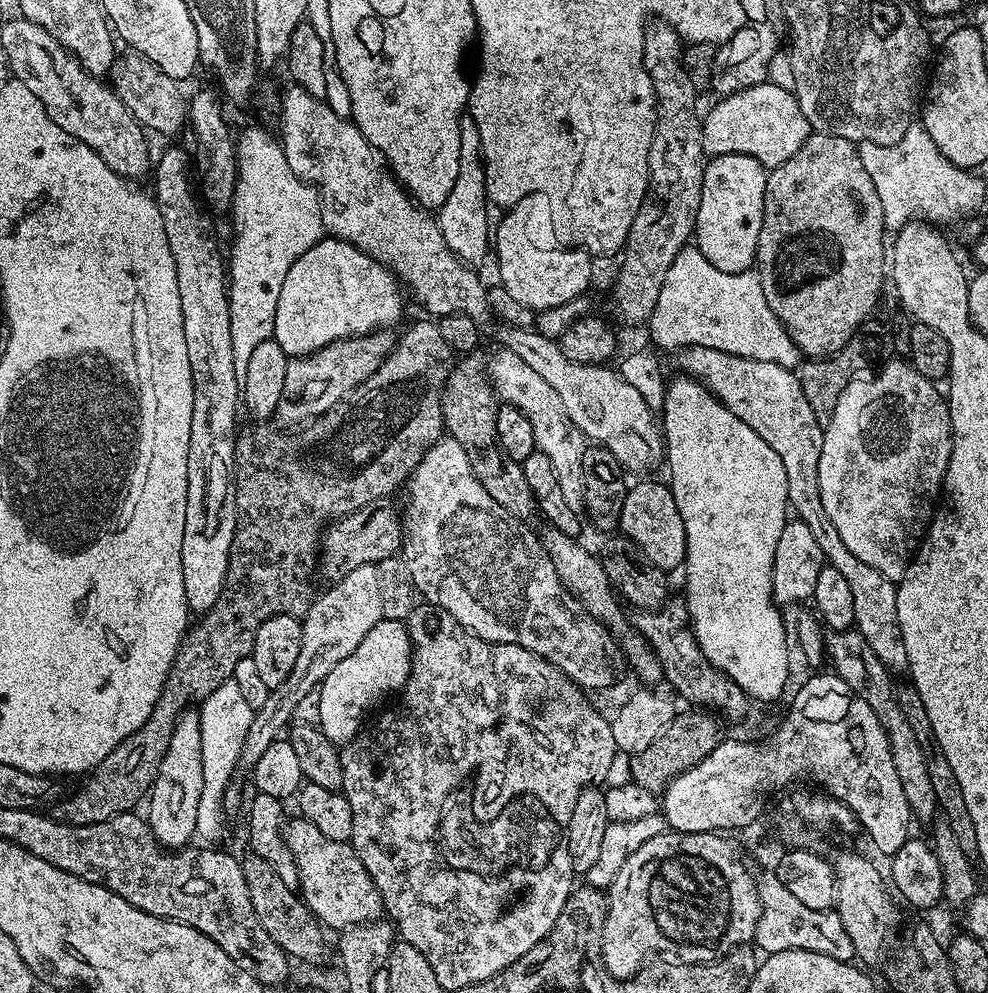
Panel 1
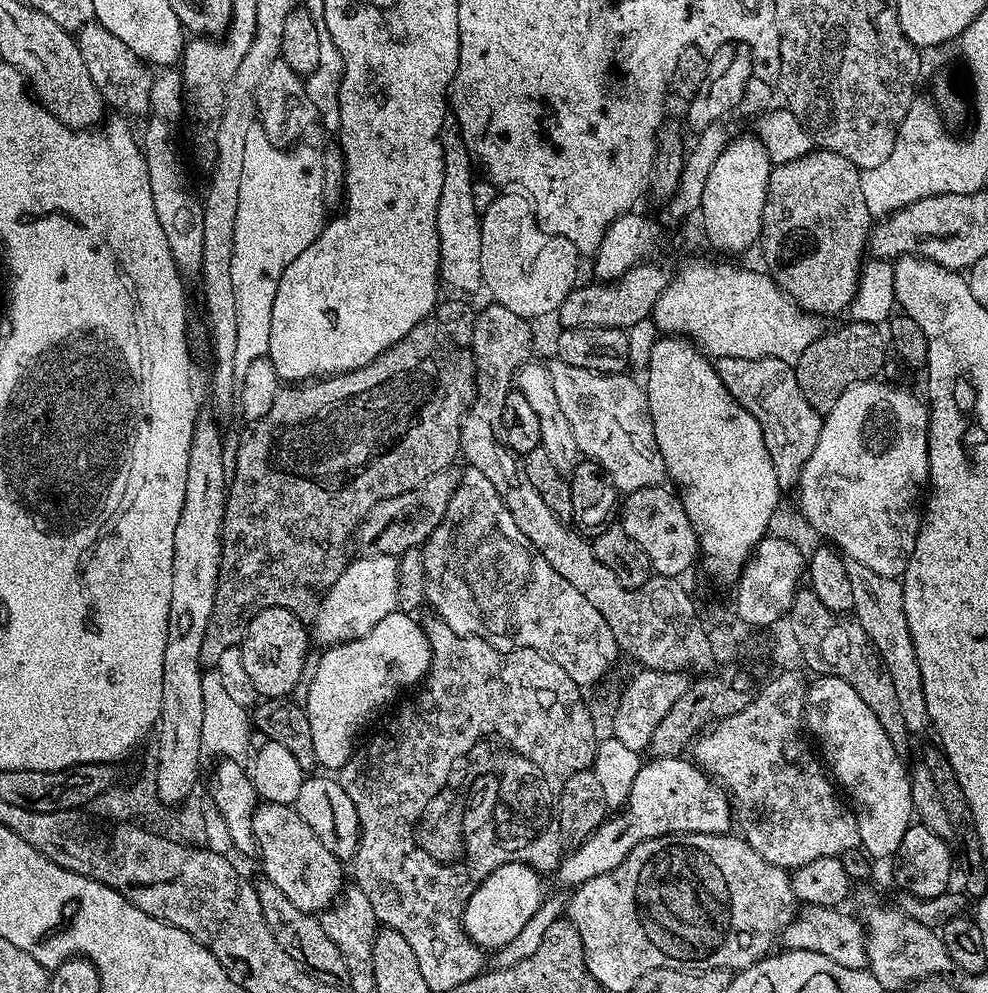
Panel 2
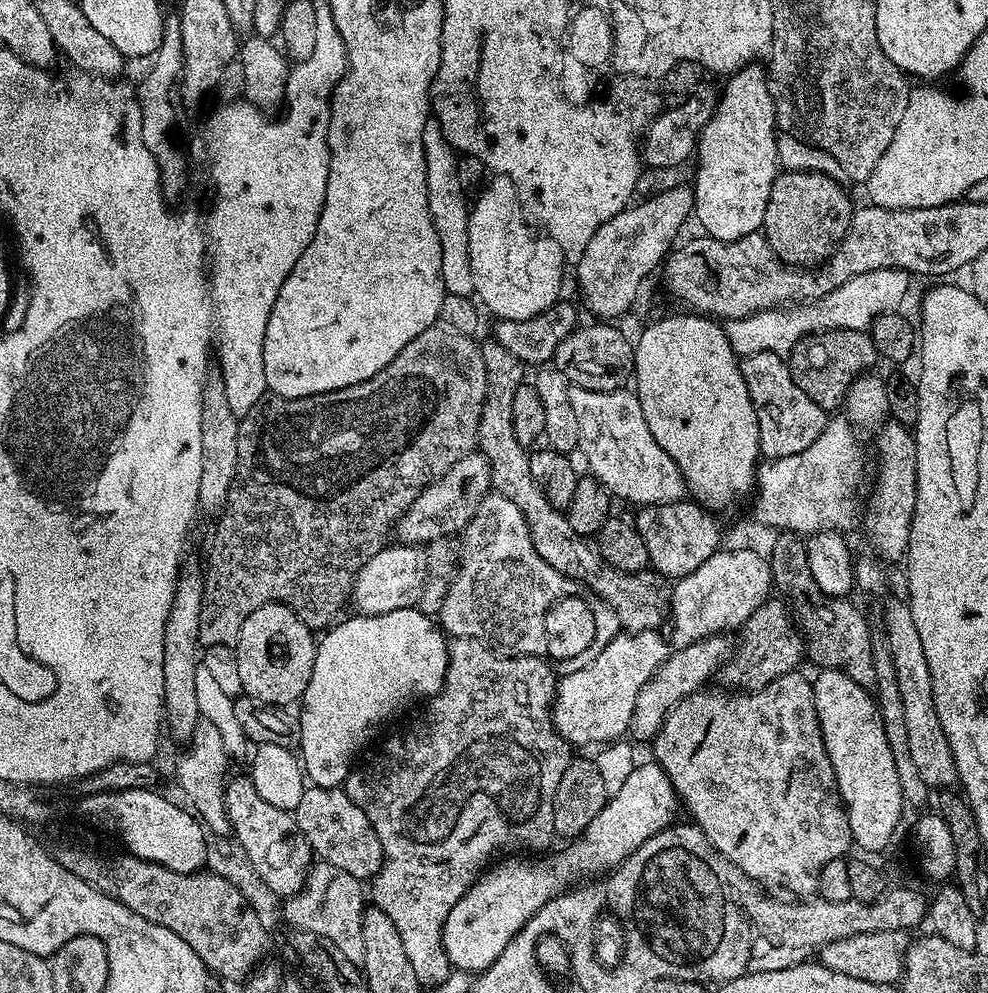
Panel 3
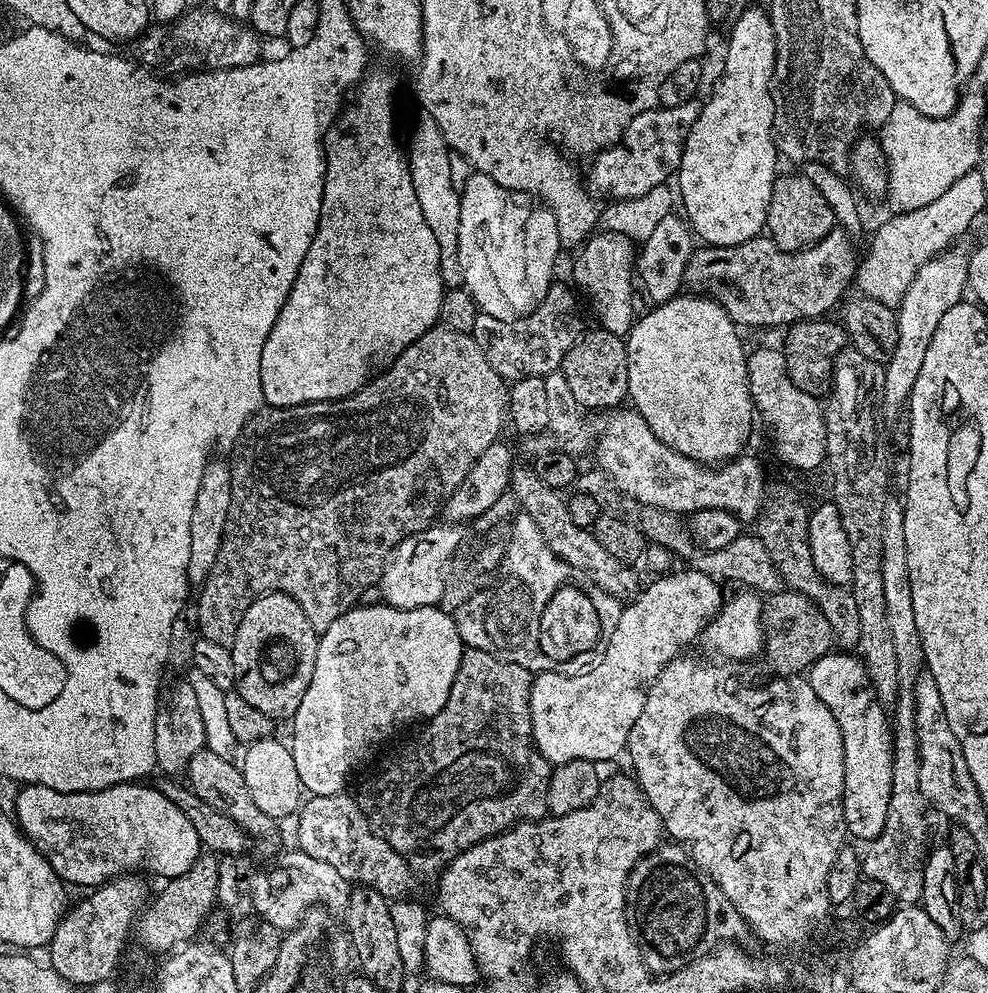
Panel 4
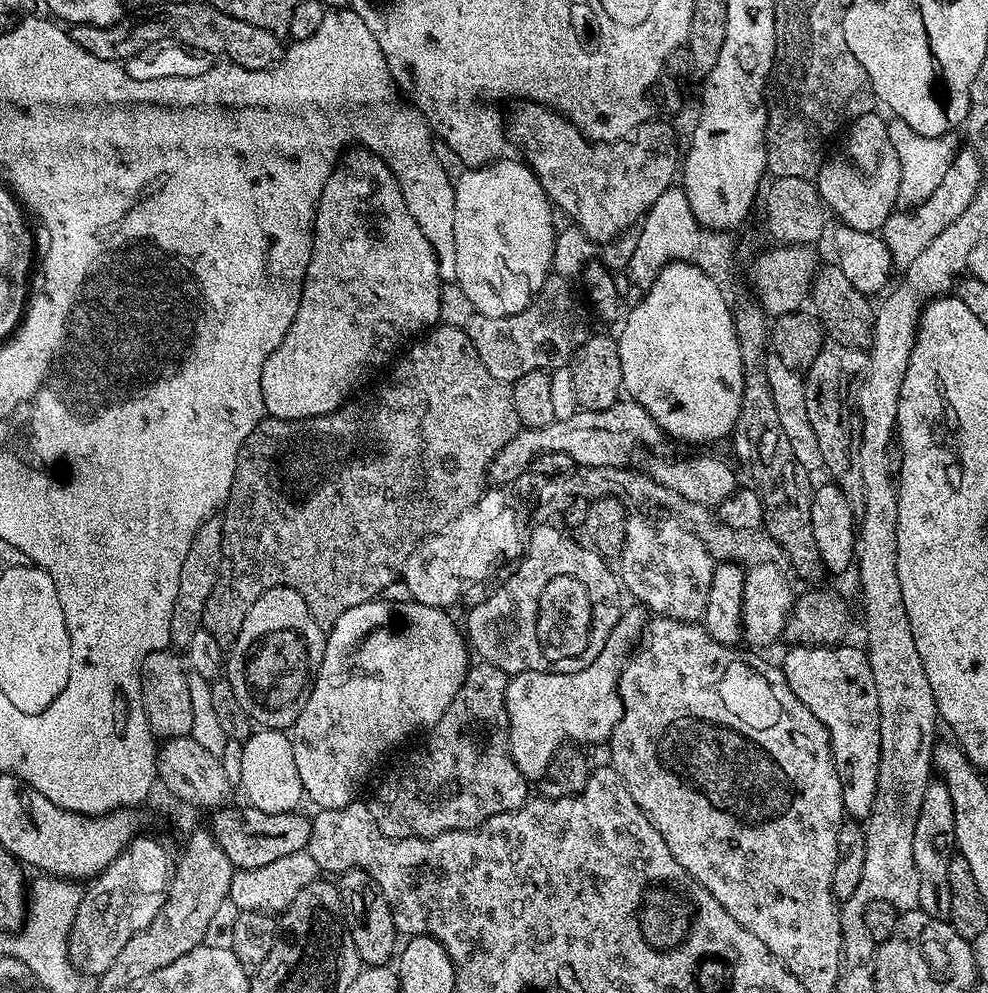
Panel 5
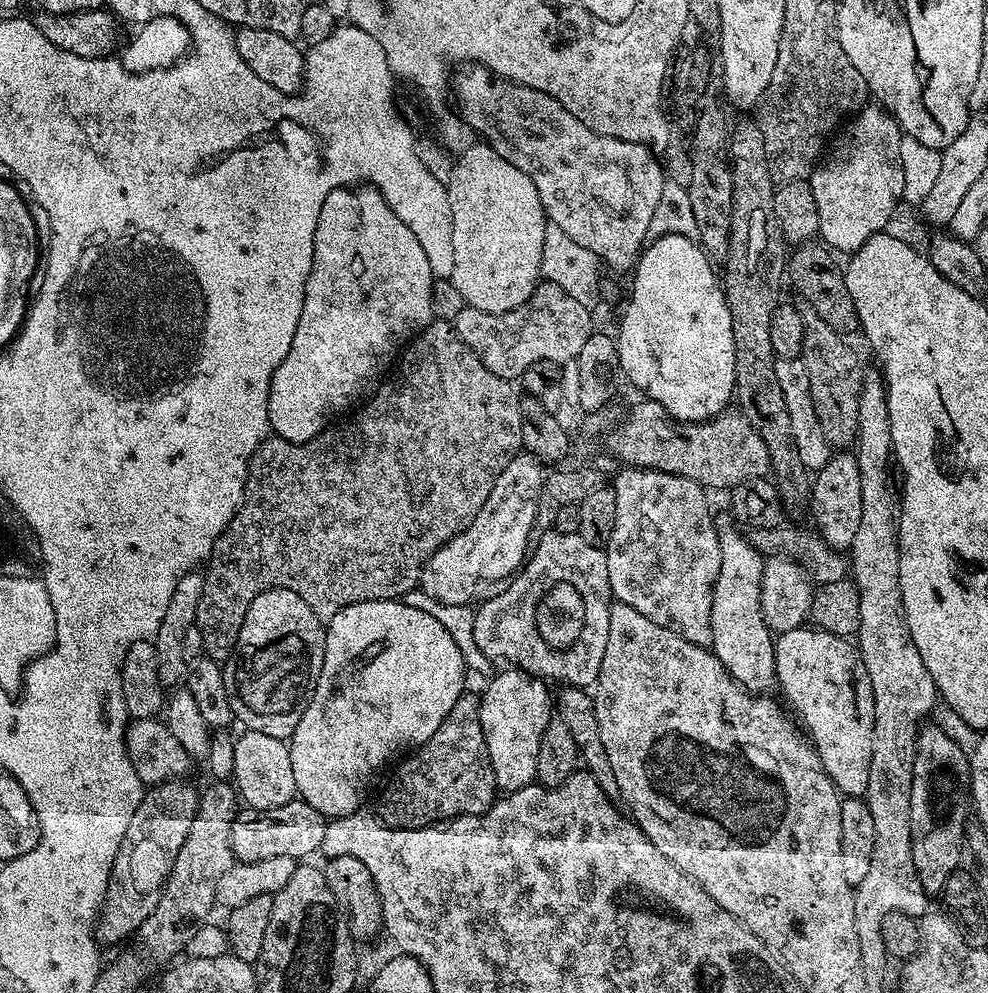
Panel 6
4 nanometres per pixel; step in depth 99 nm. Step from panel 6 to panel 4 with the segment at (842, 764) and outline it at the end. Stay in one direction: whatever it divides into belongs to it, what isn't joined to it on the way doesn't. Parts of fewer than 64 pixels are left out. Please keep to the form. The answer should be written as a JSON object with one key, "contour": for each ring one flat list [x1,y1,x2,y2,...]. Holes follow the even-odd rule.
{"contour":[[833,650,828,655,818,658,806,673,810,686,814,686,814,694,826,702,830,714,838,722,842,730,842,746,844,747,844,827,849,837,857,836,863,842,871,842,882,834,882,826,886,826,886,810,890,810,890,781,892,770,892,726,885,705,881,704,876,692,868,682,868,669,864,667,859,655,849,654,844,650]]}

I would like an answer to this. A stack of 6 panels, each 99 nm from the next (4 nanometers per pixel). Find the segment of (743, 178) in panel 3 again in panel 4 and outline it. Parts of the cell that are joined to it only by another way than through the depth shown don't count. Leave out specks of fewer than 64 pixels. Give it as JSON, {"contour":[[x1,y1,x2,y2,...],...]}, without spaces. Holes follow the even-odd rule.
{"contour":[[748,8,736,21,733,19,732,37,726,47,726,70,722,78,718,78,716,100,708,103,702,110,700,124,694,125,692,140,688,140,688,149,684,152,684,161,674,177,678,186,679,203,684,203,683,215,690,225,691,231,700,236,705,245,714,248,738,246,742,242,752,240,765,231,768,222,770,194,774,190,774,182,778,175,776,160,776,138,772,134,774,110,776,103,772,101,774,85,772,71,776,65,776,43,772,29,772,17,760,8]]}

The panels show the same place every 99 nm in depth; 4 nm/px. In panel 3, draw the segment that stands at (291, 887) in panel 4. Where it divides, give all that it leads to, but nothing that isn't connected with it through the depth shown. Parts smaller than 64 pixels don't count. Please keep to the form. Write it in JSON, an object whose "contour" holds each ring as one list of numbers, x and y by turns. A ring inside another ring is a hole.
{"contour":[[316,862,308,870,303,890,283,901,282,912,284,916,288,915,294,927,300,928,296,930,309,936,323,936,338,946,338,950,342,950,350,962,363,965,365,947,362,946,362,918,366,907,366,892,360,888,363,888,361,881,346,874,346,870]]}

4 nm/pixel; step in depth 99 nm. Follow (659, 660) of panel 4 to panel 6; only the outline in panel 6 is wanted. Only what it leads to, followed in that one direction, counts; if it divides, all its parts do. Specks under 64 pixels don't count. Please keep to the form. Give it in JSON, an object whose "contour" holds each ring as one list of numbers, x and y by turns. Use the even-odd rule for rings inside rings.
{"contour":[[511,666,502,669,488,684,484,692,481,691,479,701,479,722,482,726,484,741,487,744,487,754,491,760,497,787,505,793,524,789,536,780,538,762,538,746,545,727,552,719,554,700,549,685,533,673,522,671]]}

